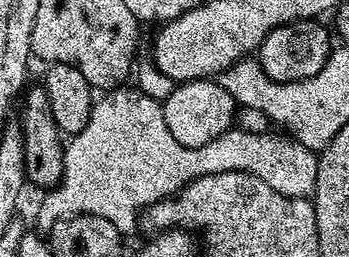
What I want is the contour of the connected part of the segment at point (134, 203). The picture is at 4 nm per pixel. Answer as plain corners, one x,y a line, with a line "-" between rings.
121,86
117,87
111,91
107,91
104,95
101,95
92,105
90,120
87,122
86,127
83,128
82,132
73,135
69,142
65,145
64,160
63,160
63,180
56,187
49,189
45,194
47,194
44,200
39,204
38,210
36,212
36,226
35,229
42,234
51,233
52,228
59,221
67,220
73,218
73,216
80,215
94,215
100,216
100,218
106,218
110,220
121,234
128,234
132,231
141,215
142,211
145,211
152,206
154,203
159,202
163,198
171,197
186,183
192,182
194,179
200,179
202,176
206,175
218,175
219,172
230,172
230,171
245,171
248,174
253,174
258,176
258,180
266,180
266,184
270,184
270,188
274,188
274,192
282,192
282,196
287,198
306,198
311,199
316,192
316,177
318,176
318,164
320,159
318,157
317,151
306,148
300,142
297,142
295,138
289,136
287,133
279,132
276,130
269,130
266,133
258,132
244,132
242,129
238,129
235,126
226,130
218,138
214,138
204,144
204,146
198,146
198,148
188,148
184,145
178,143
171,134
168,126
166,125
166,120
164,120
163,108
161,101
157,98
152,98
146,96
139,90
136,86

